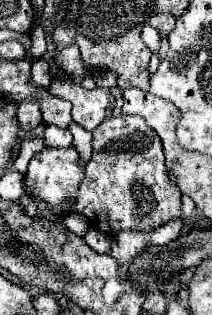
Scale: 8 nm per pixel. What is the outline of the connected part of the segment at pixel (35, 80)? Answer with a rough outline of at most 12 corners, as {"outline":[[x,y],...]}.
{"outline":[[33,62],[29,82],[47,88],[53,80],[49,62]]}

